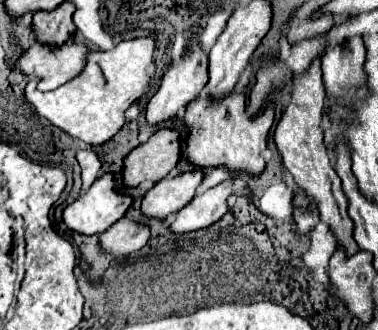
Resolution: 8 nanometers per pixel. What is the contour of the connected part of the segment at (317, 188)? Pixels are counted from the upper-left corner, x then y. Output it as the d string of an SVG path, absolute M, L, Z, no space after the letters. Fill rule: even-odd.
M314 60L312 66L308 68L308 72L294 78L292 100L290 100L288 108L284 110L284 114L276 126L274 142L280 150L282 164L292 174L292 178L296 180L296 186L302 188L308 196L312 196L316 200L318 210L320 210L320 220L326 222L334 230L334 236L344 246L346 254L354 254L354 252L358 252L358 244L354 240L354 224L346 212L348 200L342 192L340 178L332 168L330 152L328 152L328 148L324 148L324 130L320 128L324 98L326 96L324 96L320 60Z

